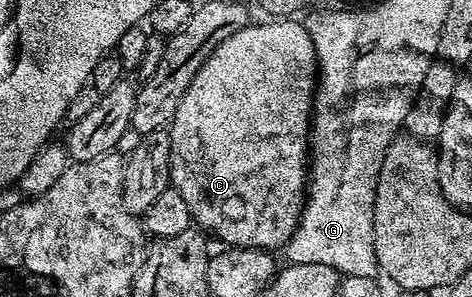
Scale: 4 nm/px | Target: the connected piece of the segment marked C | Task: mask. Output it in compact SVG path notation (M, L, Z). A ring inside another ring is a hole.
M264 20L255 21L240 28L240 32L232 32L228 40L224 40L204 60L200 72L188 84L188 92L180 100L174 117L168 126L170 135L170 180L173 189L184 196L188 204L188 212L198 215L206 226L210 226L211 235L230 248L245 248L247 250L269 250L271 252L285 247L287 240L294 234L302 215L308 189L308 155L310 153L310 132L312 129L312 111L316 93L316 79L319 77L318 57L312 44L312 36L305 25L298 20Z

